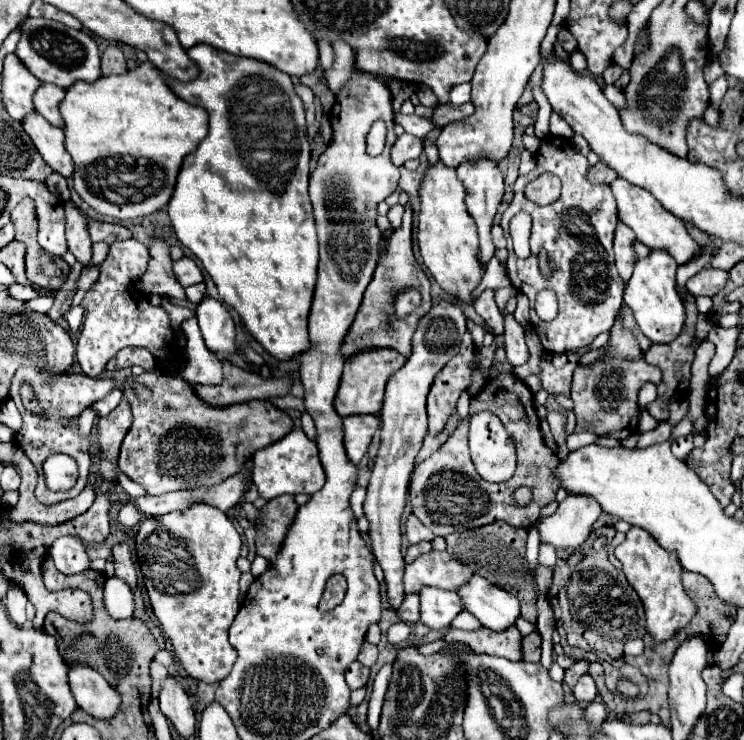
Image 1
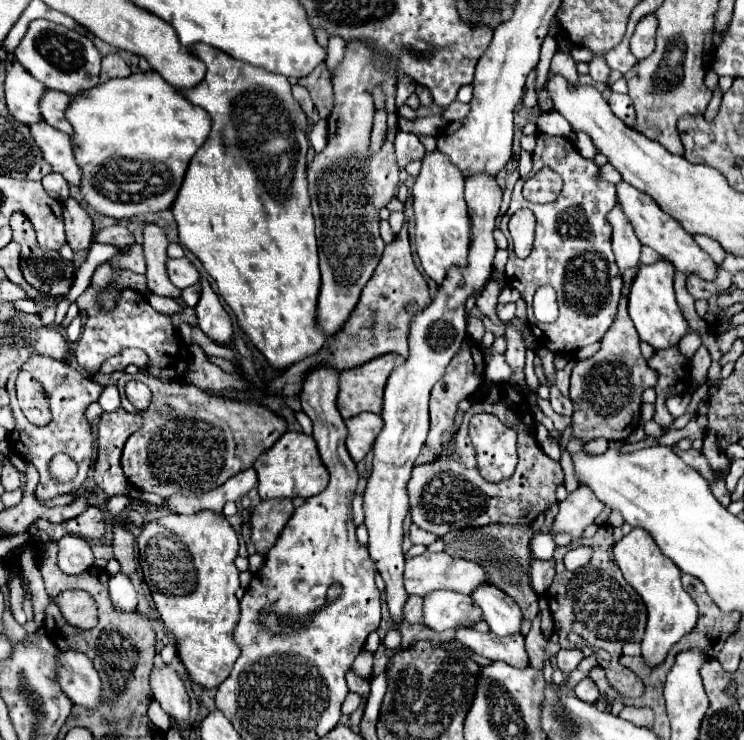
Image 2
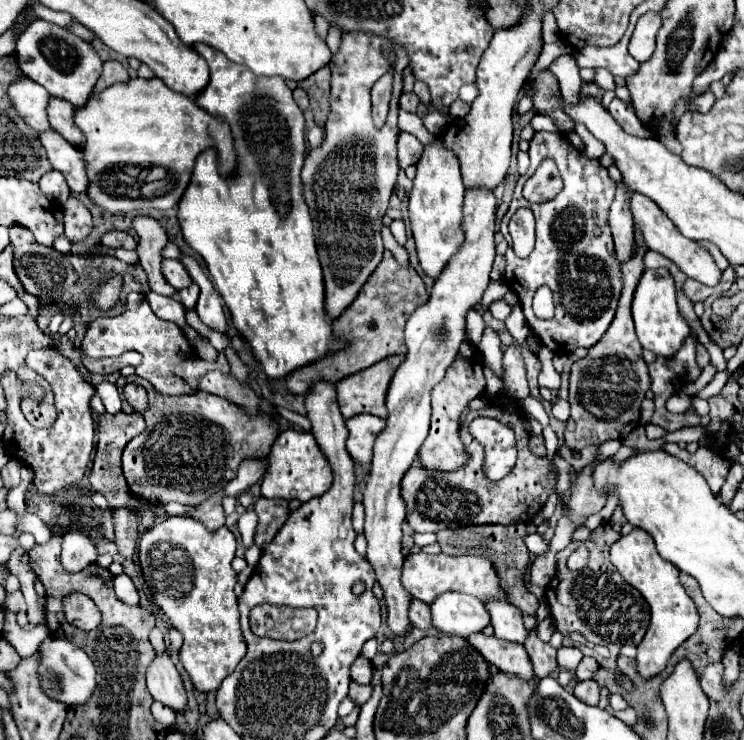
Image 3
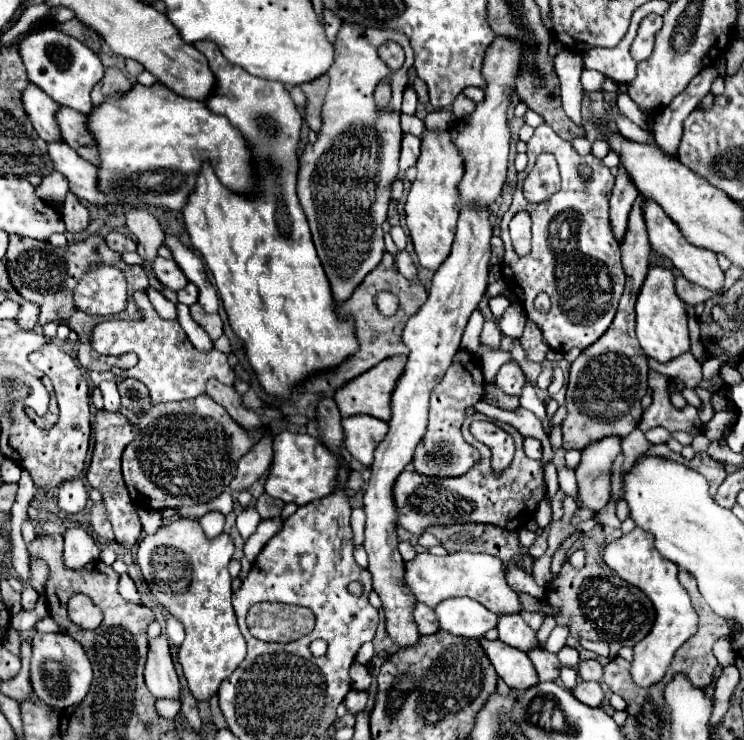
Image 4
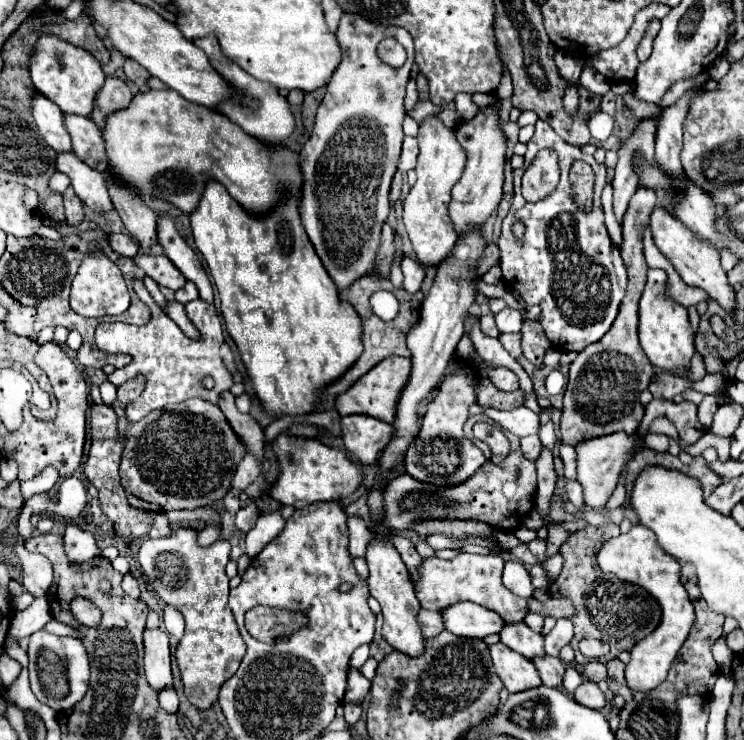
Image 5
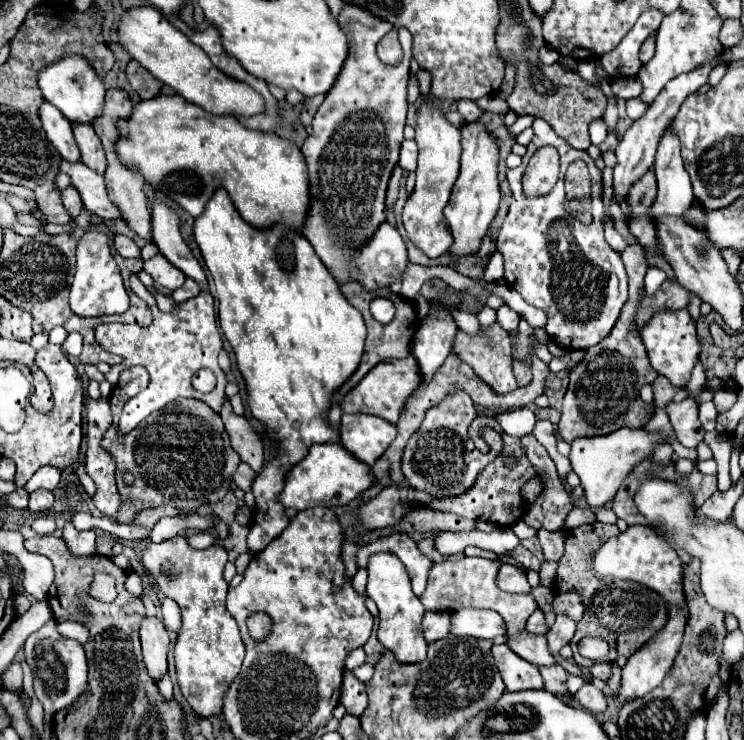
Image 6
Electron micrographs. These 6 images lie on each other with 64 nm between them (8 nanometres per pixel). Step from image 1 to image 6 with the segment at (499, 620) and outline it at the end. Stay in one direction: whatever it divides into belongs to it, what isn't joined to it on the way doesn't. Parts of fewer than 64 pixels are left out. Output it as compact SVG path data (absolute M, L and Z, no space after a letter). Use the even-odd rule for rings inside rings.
M524 630L520 636L510 638L506 644L520 658L528 660L534 666L554 666L554 664L558 664L556 658L554 658L554 654L550 652L550 648L546 644L546 638L540 636L540 634L530 634L530 632Z

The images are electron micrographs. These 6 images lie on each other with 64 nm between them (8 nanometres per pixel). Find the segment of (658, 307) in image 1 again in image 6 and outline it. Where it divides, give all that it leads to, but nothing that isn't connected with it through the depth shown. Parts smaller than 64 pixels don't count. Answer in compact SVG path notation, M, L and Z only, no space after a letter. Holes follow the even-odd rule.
M648 268L646 272L646 292L656 292L660 284L666 280L666 272L660 268ZM688 310L656 314L656 318L652 318L644 326L642 342L648 350L650 364L658 374L666 376L674 388L682 388L688 384L692 368L696 366L698 356L700 356L700 340L698 340L696 326L694 326L694 320L690 318Z

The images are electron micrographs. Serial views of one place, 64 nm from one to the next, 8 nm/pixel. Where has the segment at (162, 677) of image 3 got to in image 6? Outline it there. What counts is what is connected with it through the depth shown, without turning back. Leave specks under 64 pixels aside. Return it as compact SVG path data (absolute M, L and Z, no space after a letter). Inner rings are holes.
M144 616L140 622L140 642L142 642L142 654L144 664L148 668L148 674L158 680L166 670L166 654L168 654L168 630L164 628L164 622L158 616Z

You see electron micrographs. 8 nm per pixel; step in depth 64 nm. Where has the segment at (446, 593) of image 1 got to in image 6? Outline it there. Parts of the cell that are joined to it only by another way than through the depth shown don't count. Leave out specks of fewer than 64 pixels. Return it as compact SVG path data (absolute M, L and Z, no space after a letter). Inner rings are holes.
M462 608L462 612L452 612L452 634L472 636L492 640L506 634L506 624L498 612L492 610L472 610Z

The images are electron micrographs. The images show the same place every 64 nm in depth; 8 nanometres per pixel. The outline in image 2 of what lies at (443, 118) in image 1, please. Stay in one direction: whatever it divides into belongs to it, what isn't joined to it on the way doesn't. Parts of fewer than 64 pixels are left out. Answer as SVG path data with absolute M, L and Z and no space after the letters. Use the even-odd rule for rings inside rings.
M452 102L444 112L442 116L448 120L448 122L454 122L454 120L462 120L466 116L466 112L470 110L470 104L460 104L460 102Z

